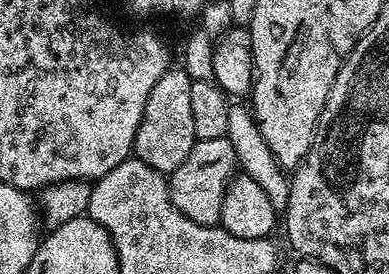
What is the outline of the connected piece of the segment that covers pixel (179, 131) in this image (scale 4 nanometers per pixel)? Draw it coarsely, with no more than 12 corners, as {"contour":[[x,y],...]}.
{"contour":[[158,77],[132,150],[155,171],[178,169],[197,141],[192,79]]}

